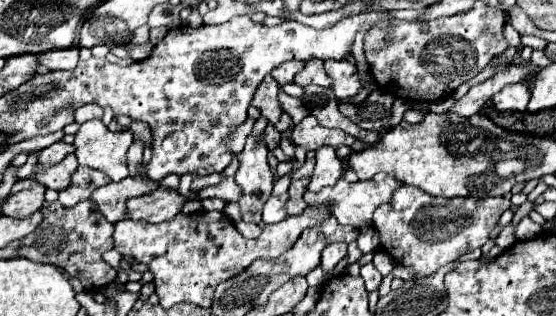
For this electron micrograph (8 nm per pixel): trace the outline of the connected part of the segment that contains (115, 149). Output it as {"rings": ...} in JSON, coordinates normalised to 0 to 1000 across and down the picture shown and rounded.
{"rings":[[[182,380],[146,392],[135,430],[135,494],[146,525],[189,544],[200,570],[232,557],[228,475],[239,456],[239,418],[200,418]]]}

